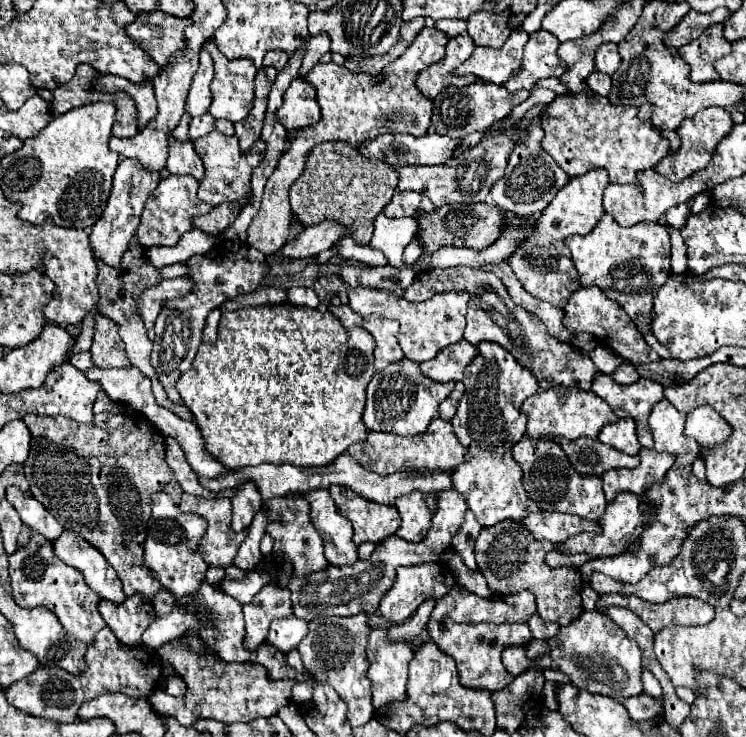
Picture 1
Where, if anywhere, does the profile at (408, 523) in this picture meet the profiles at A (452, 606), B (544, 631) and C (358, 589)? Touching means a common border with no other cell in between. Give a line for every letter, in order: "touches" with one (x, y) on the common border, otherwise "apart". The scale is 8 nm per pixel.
A: apart
B: apart
C: touches (416, 541)

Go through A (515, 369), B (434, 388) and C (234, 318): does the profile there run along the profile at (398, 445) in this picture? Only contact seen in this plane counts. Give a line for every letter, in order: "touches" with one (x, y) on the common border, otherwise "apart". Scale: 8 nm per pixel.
A: touches (460, 444)
B: touches (404, 435)
C: touches (358, 442)

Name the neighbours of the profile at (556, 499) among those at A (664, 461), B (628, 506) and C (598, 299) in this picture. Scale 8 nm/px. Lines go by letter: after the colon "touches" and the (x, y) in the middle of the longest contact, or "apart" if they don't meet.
A: touches (603, 490)
B: touches (603, 512)
C: apart

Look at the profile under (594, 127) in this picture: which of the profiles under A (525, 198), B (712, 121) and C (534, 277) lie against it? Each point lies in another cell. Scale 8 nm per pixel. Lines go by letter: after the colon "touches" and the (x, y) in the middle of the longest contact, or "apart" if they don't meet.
A: touches (548, 153)
B: touches (661, 160)
C: touches (591, 170)

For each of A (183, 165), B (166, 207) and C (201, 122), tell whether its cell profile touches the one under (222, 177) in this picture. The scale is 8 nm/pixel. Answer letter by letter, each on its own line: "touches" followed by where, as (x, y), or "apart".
A: touches (201, 160)
B: touches (200, 197)
C: touches (204, 135)

